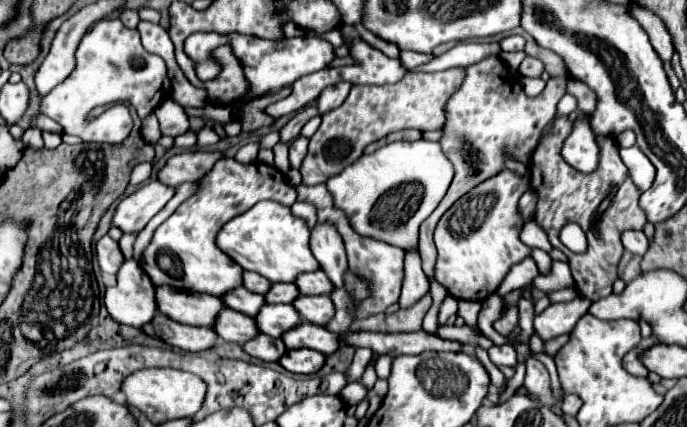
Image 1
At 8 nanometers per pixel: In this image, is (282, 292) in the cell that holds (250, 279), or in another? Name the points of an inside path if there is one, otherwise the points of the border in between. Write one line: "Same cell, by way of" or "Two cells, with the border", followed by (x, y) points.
Two cells, with the border (264, 295), (270, 292), (270, 289), (272, 288), (273, 284)

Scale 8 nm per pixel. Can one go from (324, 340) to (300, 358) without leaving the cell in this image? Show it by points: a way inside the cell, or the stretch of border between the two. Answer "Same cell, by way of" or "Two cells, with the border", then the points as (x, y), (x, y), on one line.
Two cells, with the border (287, 350), (308, 348), (314, 351), (319, 351), (320, 353), (323, 353), (326, 356)

